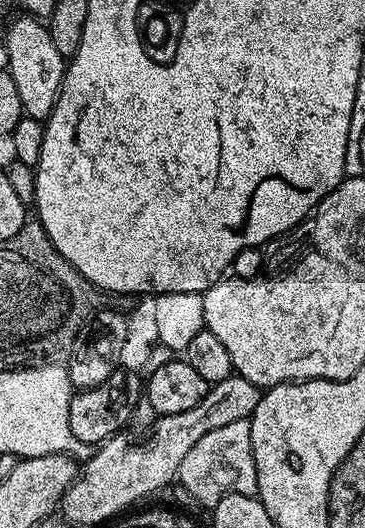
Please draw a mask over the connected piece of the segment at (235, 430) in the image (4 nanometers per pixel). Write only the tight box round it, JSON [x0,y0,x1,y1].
[176,419,258,509]

